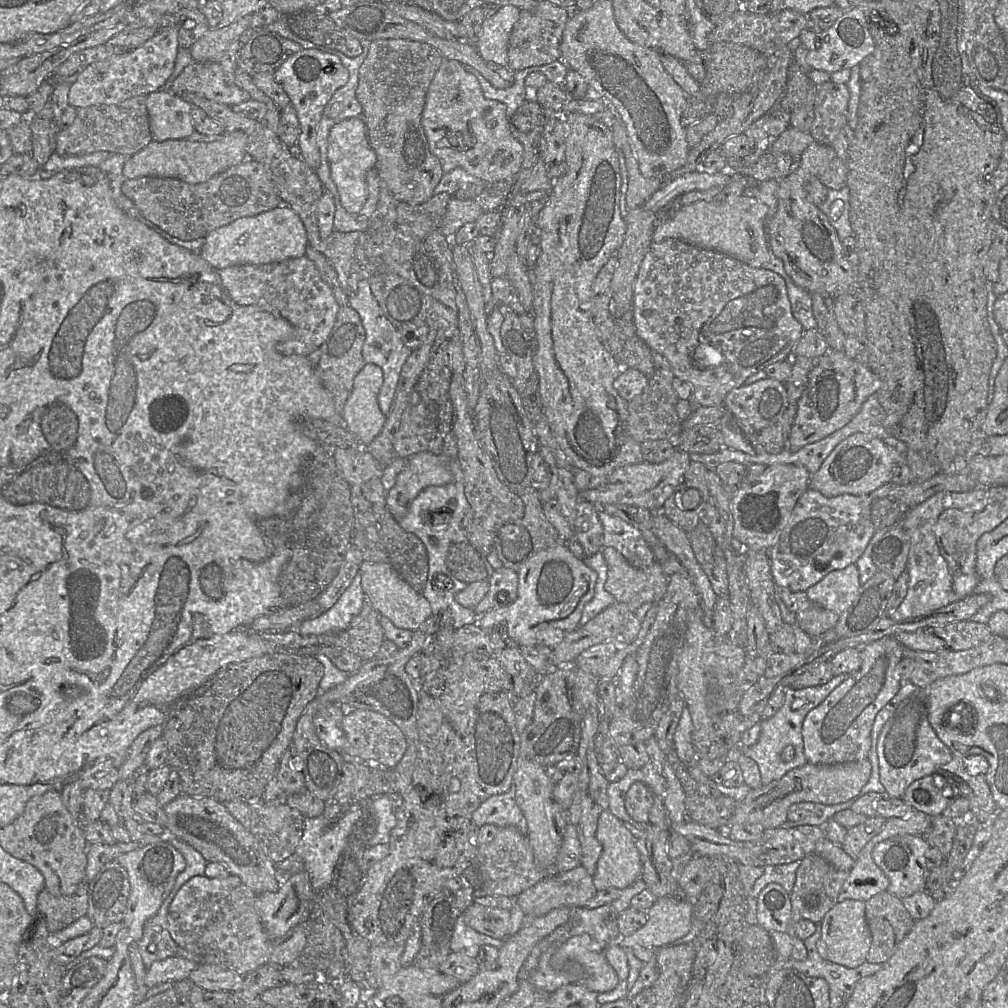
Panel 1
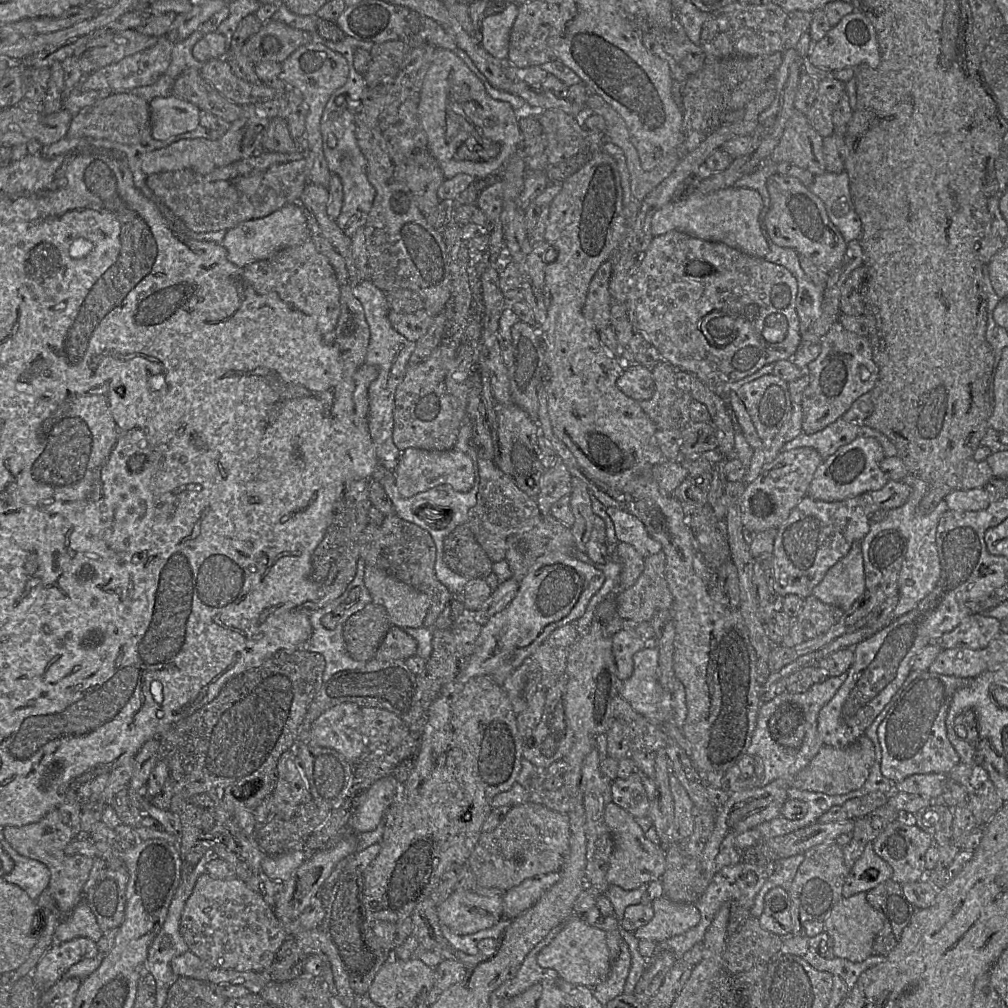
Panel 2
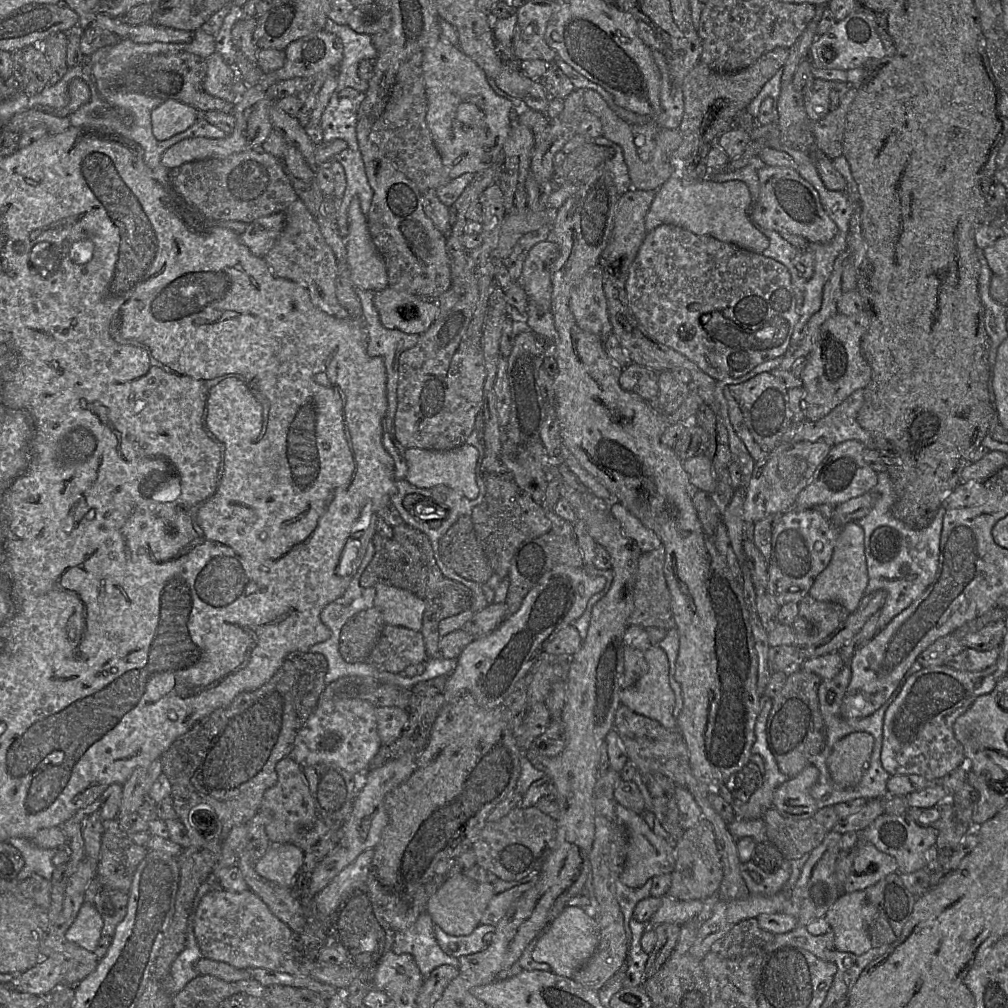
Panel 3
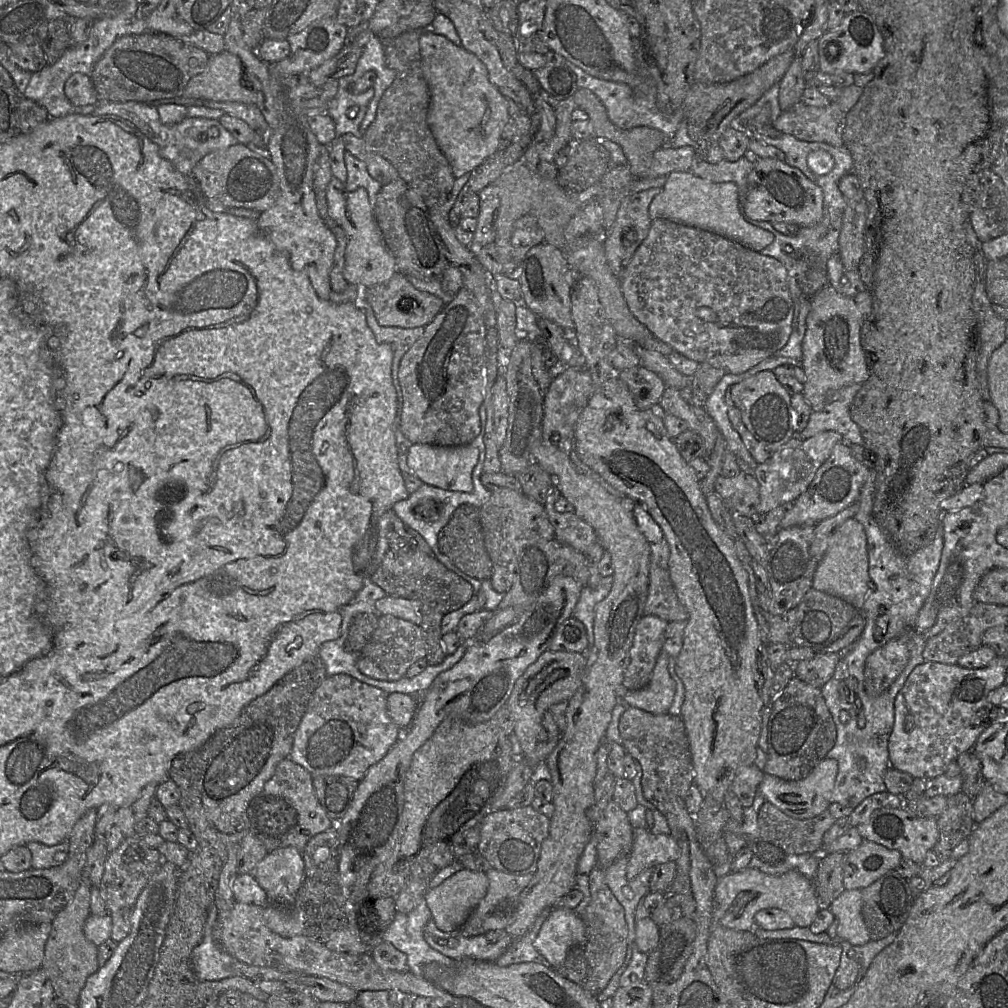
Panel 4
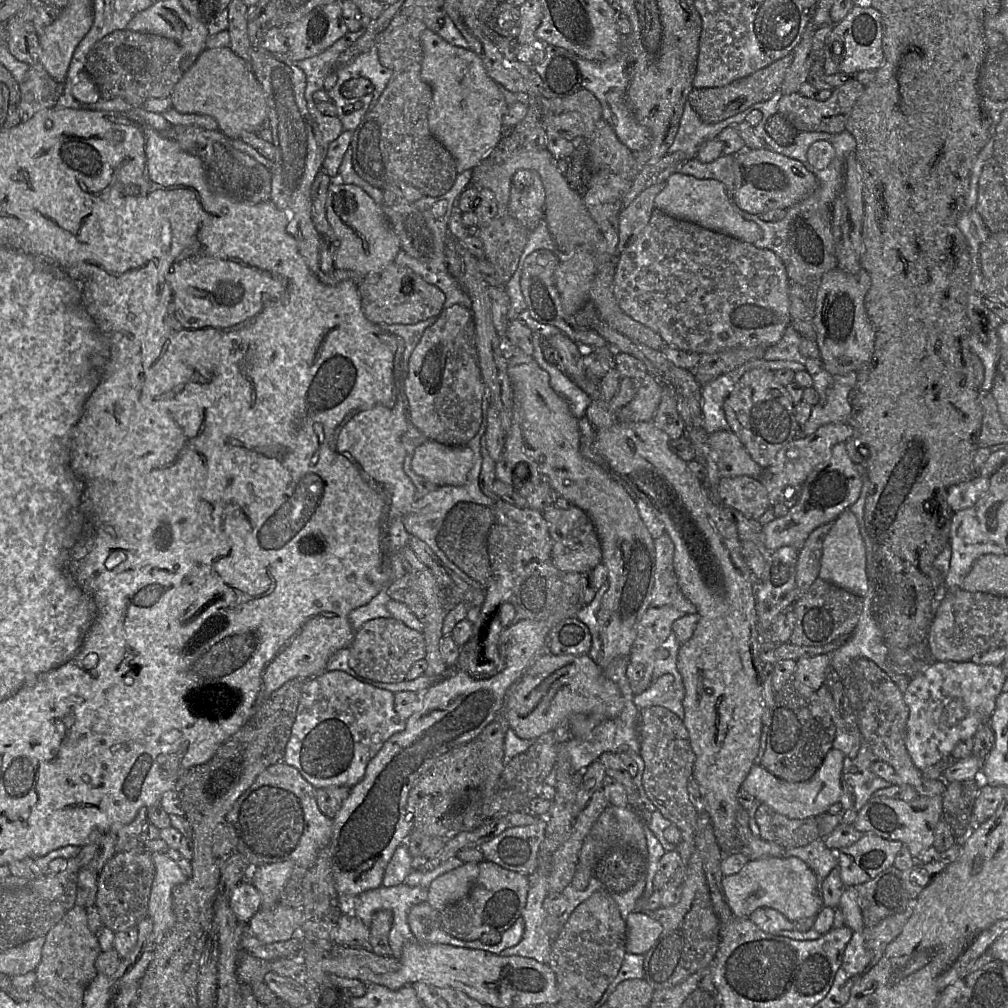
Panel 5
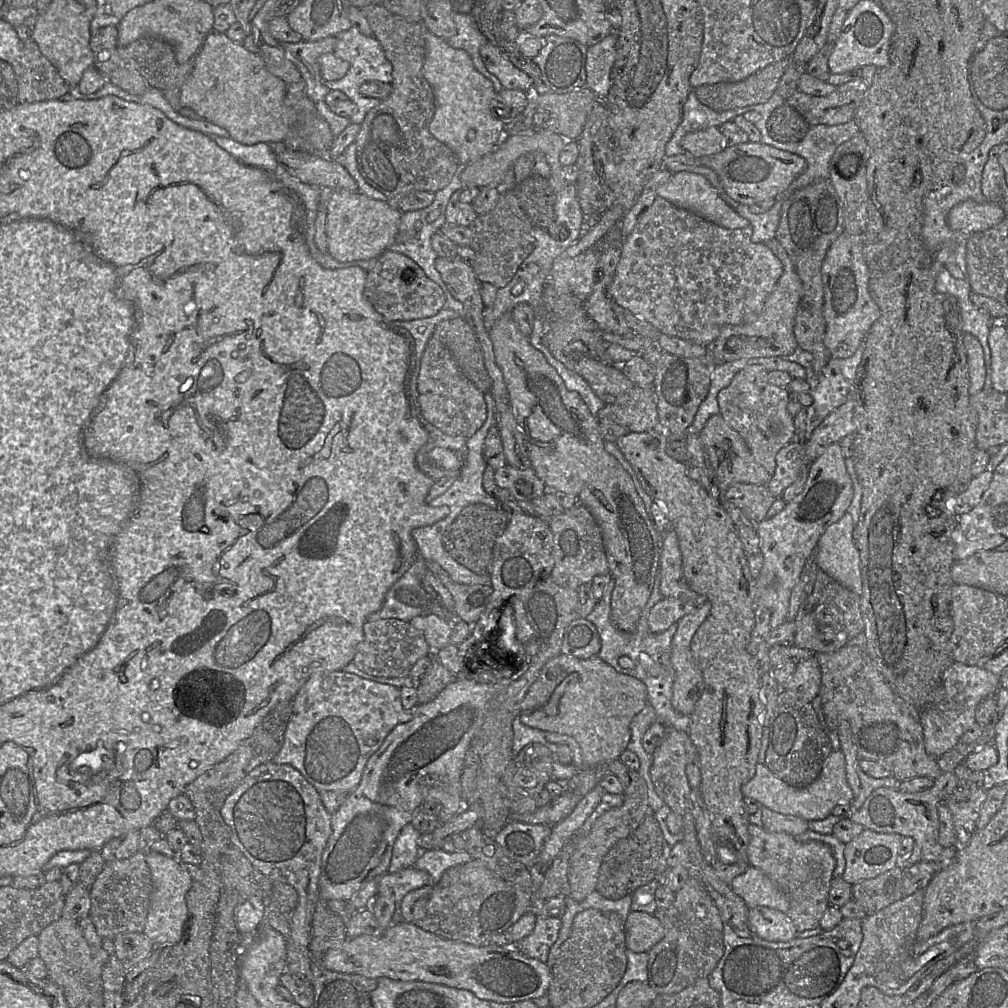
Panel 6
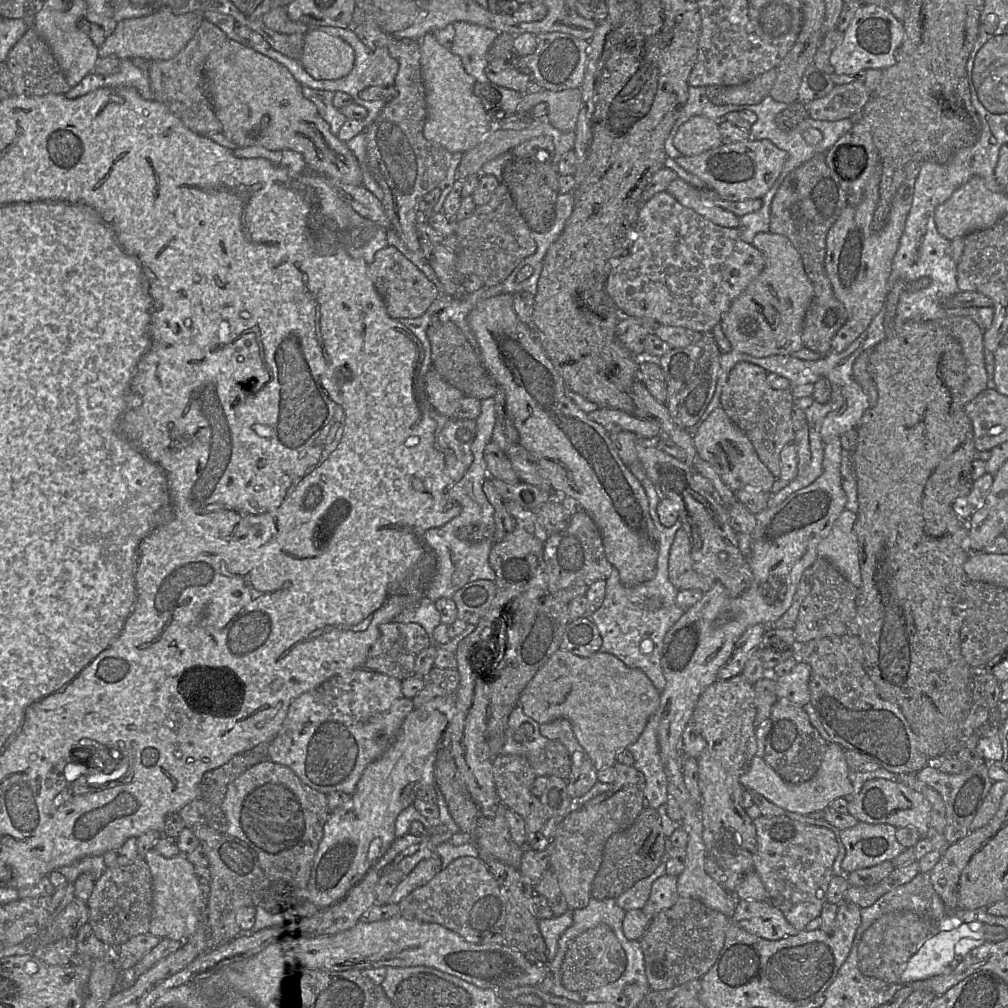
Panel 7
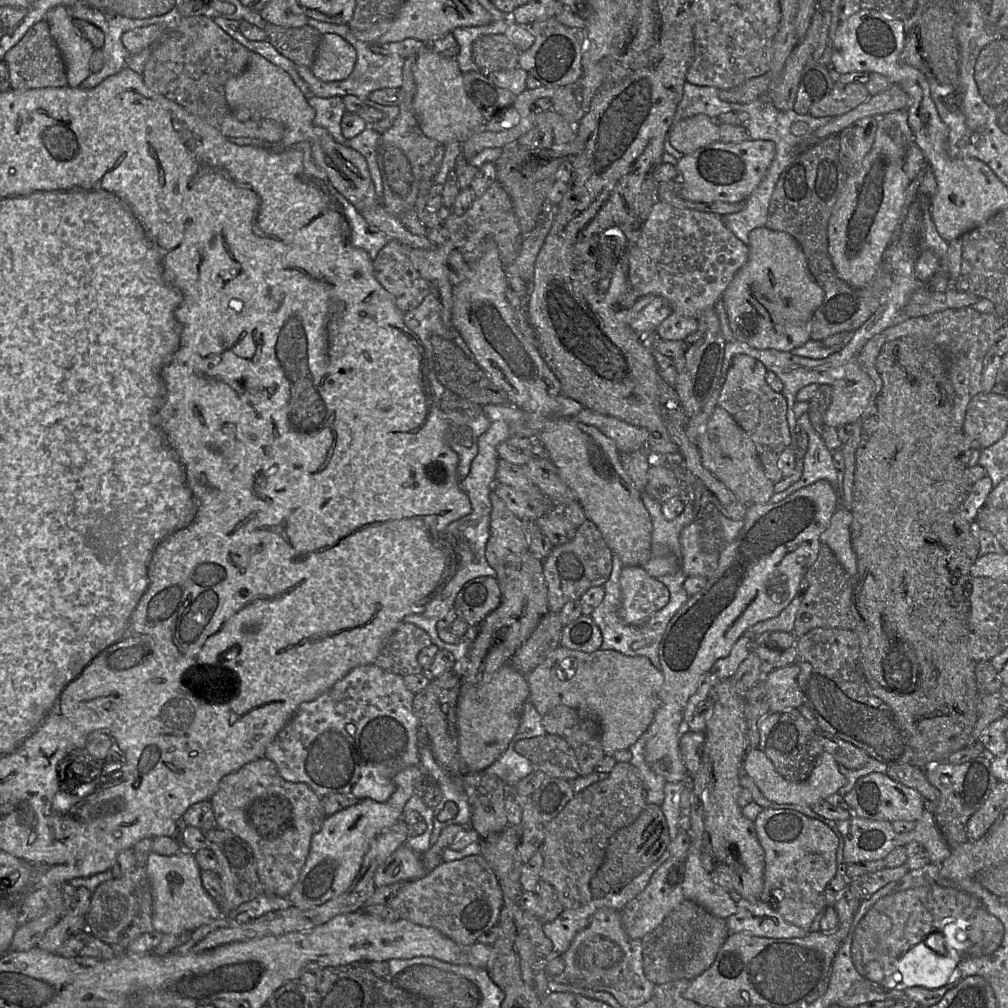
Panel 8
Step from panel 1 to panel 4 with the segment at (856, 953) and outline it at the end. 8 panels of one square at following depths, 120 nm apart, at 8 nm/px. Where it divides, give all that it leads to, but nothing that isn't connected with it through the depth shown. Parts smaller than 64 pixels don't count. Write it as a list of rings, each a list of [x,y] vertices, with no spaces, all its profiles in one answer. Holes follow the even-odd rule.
[[[844,890],[828,907],[838,920],[837,940],[865,945],[870,936],[862,916],[862,892]]]

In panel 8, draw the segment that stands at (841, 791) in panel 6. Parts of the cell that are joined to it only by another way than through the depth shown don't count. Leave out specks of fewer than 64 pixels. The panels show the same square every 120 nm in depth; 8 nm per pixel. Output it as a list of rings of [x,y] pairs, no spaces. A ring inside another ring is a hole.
[[[749,749],[743,760],[744,772],[754,781],[767,800],[777,804],[798,804],[809,807],[838,793],[838,790],[846,785],[847,779],[840,773],[838,766],[833,755],[824,751],[808,779],[795,783],[781,776],[771,760],[759,749]]]

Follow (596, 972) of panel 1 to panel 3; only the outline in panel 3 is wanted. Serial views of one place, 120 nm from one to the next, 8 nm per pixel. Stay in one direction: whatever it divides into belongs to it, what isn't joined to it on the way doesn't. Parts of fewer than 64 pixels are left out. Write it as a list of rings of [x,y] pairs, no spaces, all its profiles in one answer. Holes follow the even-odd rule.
[[[567,905],[549,924],[532,953],[533,960],[546,963],[556,975],[572,979],[594,954],[599,942],[598,926],[581,907]]]

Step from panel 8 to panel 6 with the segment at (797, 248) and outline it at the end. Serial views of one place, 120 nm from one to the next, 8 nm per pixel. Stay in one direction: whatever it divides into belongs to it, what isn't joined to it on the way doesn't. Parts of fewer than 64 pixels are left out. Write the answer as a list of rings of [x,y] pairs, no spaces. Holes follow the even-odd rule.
[[[777,238],[765,243],[783,265],[783,273],[774,290],[768,296],[758,318],[750,323],[725,325],[718,338],[707,346],[708,353],[716,364],[739,359],[780,357],[794,354],[798,344],[794,335],[797,309],[802,297],[802,283],[794,264]]]

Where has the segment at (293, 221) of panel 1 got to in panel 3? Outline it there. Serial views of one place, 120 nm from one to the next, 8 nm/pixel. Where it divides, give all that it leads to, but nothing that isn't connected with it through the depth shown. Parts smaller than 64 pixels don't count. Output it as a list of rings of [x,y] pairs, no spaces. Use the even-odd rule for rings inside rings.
[[[284,212],[260,217],[247,225],[240,241],[257,257],[265,257],[274,246],[285,224]]]

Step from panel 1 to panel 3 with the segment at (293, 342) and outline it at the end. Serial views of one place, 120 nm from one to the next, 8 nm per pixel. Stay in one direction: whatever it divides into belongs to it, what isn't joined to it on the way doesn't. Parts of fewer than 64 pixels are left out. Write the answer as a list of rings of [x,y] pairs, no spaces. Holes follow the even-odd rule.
[[[298,198],[285,211],[285,224],[265,261],[274,276],[293,281],[307,289],[311,302],[330,316],[342,307],[336,298],[337,260],[321,234],[319,225]]]

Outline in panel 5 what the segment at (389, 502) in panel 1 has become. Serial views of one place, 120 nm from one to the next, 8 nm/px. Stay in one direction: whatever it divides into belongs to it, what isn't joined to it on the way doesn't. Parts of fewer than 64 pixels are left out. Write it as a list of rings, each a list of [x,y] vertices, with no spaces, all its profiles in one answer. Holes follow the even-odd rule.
[[[426,441],[414,452],[411,467],[438,487],[462,486],[473,466],[473,451],[467,446],[446,446]]]

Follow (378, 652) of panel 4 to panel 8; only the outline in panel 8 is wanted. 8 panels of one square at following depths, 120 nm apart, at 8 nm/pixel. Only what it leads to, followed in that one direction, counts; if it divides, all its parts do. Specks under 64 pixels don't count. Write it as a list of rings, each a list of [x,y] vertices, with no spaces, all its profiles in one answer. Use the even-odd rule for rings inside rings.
[[[402,622],[388,638],[373,664],[402,677],[420,674],[423,671],[417,656],[431,644],[426,631],[414,624]]]

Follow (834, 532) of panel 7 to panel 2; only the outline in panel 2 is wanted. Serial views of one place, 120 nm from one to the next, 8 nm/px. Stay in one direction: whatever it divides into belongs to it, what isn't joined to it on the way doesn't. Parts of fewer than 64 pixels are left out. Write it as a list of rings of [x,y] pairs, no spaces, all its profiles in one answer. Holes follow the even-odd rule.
[[[861,541],[854,542],[849,552],[834,564],[817,584],[811,595],[821,602],[848,610],[866,590]]]

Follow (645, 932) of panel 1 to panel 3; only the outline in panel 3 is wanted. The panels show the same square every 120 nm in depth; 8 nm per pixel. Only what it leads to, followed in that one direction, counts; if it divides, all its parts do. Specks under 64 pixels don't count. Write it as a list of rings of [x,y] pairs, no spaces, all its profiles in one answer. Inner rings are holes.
[[[666,895],[662,896],[660,899],[660,907],[647,924],[649,927],[654,928],[663,923],[682,926],[686,922],[695,919],[701,912],[703,906],[703,901],[697,899],[680,901]]]

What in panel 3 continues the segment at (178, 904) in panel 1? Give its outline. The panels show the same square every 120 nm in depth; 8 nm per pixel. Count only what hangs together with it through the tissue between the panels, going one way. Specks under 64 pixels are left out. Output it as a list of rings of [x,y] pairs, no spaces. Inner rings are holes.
[[[215,886],[200,900],[194,913],[194,934],[203,957],[238,969],[263,968],[314,978],[345,991],[359,974],[351,963],[328,964],[307,959],[292,945],[292,930],[279,920],[251,889],[231,892]]]

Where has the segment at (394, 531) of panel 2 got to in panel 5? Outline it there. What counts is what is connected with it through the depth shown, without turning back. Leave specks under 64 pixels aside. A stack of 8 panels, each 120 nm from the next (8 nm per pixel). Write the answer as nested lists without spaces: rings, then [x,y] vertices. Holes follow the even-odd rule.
[[[429,569],[409,572],[390,583],[387,589],[388,596],[398,602],[404,603],[423,625],[422,635],[425,641],[425,660],[427,668],[424,674],[439,680],[446,676],[448,667],[440,653],[443,620],[446,615],[461,603],[461,591],[454,584],[445,584]]]

